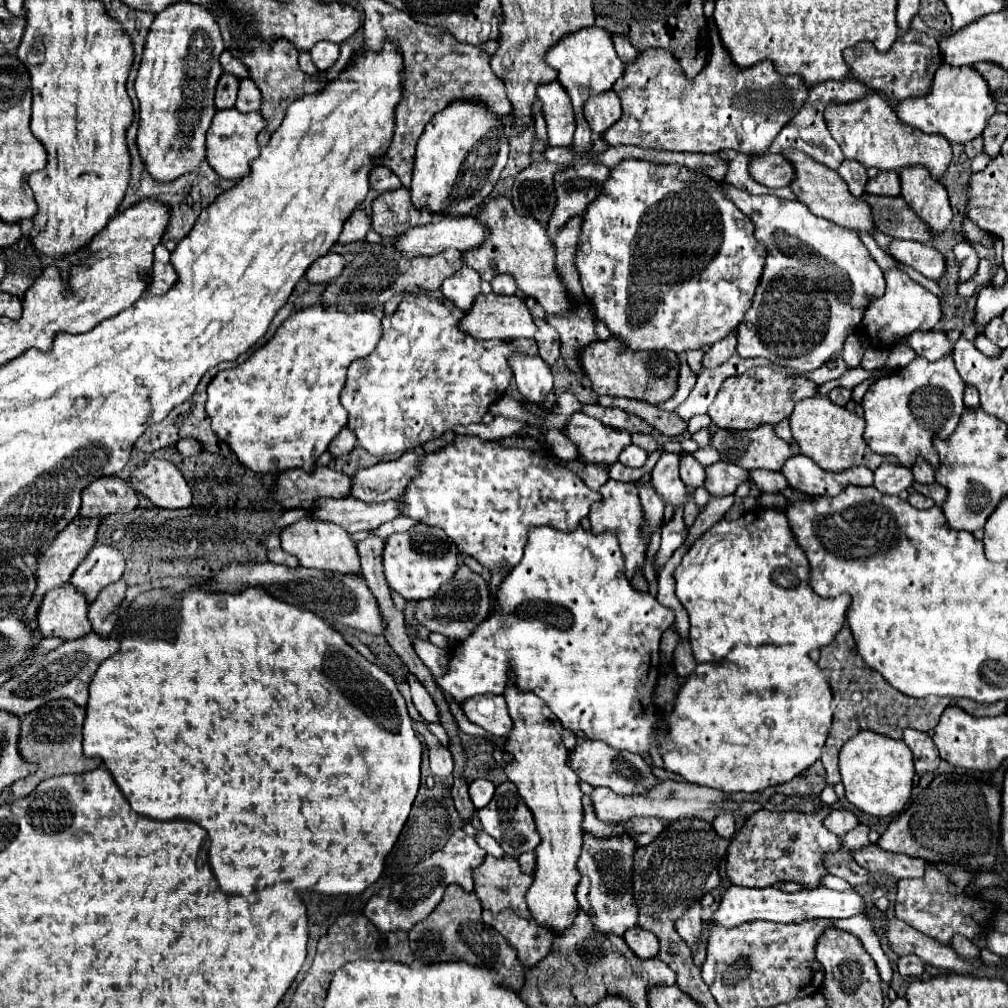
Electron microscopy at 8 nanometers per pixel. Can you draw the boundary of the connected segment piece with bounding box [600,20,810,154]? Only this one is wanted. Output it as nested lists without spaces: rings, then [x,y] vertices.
[[[710,20],[710,58],[704,70],[696,76],[694,82],[688,82],[682,76],[680,64],[666,50],[644,50],[636,60],[636,66],[626,66],[624,76],[616,82],[614,92],[622,100],[622,114],[616,124],[610,126],[600,138],[610,146],[632,144],[640,148],[654,150],[672,150],[672,152],[696,152],[696,154],[718,154],[720,150],[734,150],[744,154],[764,154],[780,126],[804,106],[804,98],[810,88],[804,88],[800,78],[780,78],[776,70],[772,70],[772,62],[760,62],[760,66],[752,66],[750,70],[740,70],[734,62],[730,62],[728,52],[724,50],[720,36],[716,34],[716,24]]]

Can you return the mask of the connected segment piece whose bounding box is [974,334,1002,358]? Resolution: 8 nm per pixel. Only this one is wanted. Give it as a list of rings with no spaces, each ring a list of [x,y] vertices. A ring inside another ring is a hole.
[[[984,334],[976,336],[974,344],[976,344],[976,348],[978,348],[982,354],[986,354],[986,356],[990,356],[990,358],[996,358],[996,356],[1000,356],[1000,352],[1002,352],[1002,350],[1000,350],[996,344],[988,342],[988,338],[986,338]]]

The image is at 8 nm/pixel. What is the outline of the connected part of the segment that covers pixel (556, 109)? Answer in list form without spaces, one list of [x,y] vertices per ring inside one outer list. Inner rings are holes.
[[[550,82],[538,88],[538,98],[542,100],[544,118],[548,124],[548,144],[550,146],[570,146],[574,140],[576,118],[568,94],[560,82]]]

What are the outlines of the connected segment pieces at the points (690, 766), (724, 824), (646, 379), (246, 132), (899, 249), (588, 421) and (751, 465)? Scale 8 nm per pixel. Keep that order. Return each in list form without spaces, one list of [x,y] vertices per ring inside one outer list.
[[[774,644],[736,646],[720,662],[698,664],[696,670],[686,678],[684,686],[680,688],[680,692],[678,692],[678,696],[674,700],[674,710],[672,710],[672,714],[668,718],[668,736],[676,746],[686,746],[688,752],[680,754],[680,752],[672,752],[668,748],[662,748],[660,754],[662,754],[662,760],[664,760],[664,768],[674,772],[674,774],[680,774],[686,782],[716,788],[716,790],[724,790],[724,792],[758,792],[758,790],[764,790],[768,786],[778,786],[778,784],[790,782],[794,776],[798,776],[800,772],[810,768],[822,754],[824,742],[828,738],[830,724],[832,724],[832,692],[830,692],[830,686],[828,686],[828,678],[816,666],[816,662],[812,662],[806,654],[802,656],[800,652],[796,652],[790,646],[788,648],[774,646]]]
[[[720,814],[720,818],[716,818],[716,822],[712,822],[712,826],[726,840],[730,840],[736,834],[736,822],[734,822],[732,814]]]
[[[610,336],[608,340],[596,340],[582,348],[578,352],[578,360],[584,376],[590,380],[592,390],[598,396],[624,396],[656,404],[674,396],[678,388],[680,358],[672,350],[632,350],[624,346],[620,338]]]
[[[236,108],[218,110],[214,114],[212,126],[206,132],[206,160],[214,168],[214,172],[218,176],[230,178],[230,180],[240,180],[246,174],[250,174],[250,162],[260,152],[256,136],[262,128],[264,128],[264,118],[260,112],[240,114]]]
[[[892,240],[884,252],[888,256],[892,256],[894,260],[918,270],[920,274],[924,274],[926,278],[932,278],[932,280],[938,280],[946,270],[944,258],[930,244]]]
[[[580,412],[568,420],[564,434],[578,446],[578,456],[592,464],[612,466],[618,462],[620,450],[630,444],[630,432],[606,428]]]
[[[760,426],[756,430],[742,430],[742,432],[732,432],[732,430],[720,430],[720,428],[714,428],[714,434],[712,434],[712,446],[720,452],[722,460],[726,462],[732,462],[740,468],[746,468],[746,470],[756,470],[756,468],[766,468],[766,470],[780,470],[784,466],[784,462],[794,456],[794,448],[784,442],[782,438],[776,436],[774,432],[774,426]]]

